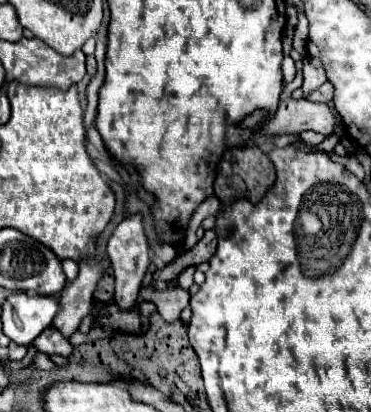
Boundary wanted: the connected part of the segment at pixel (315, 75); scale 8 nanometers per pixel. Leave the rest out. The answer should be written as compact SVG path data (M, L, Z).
M310 57L304 61L304 93L310 93L314 89L318 89L322 83L326 81L326 71L324 65L318 57Z

